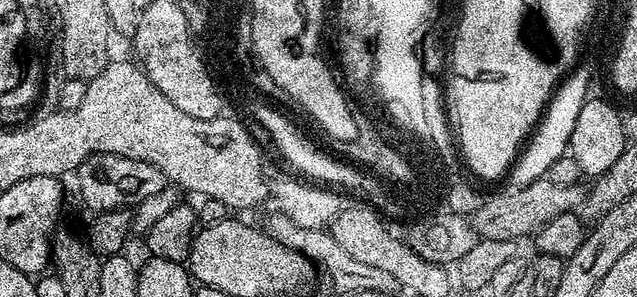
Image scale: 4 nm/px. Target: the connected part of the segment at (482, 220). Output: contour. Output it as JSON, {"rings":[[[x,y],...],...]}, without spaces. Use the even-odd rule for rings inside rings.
{"rings":[[[541,176],[536,182],[507,188],[501,194],[492,194],[483,199],[476,213],[471,215],[472,226],[476,229],[480,238],[506,241],[519,240],[527,236],[535,235],[542,224],[554,220],[554,216],[573,213],[584,199],[584,190],[579,185],[563,186],[562,184],[550,184],[546,176]]]}

